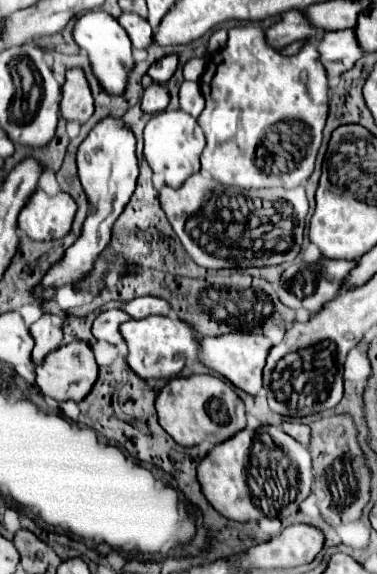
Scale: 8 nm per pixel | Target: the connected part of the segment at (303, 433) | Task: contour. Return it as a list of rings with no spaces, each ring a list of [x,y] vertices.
[[[286,421],[286,423],[282,425],[282,429],[284,429],[284,433],[288,433],[290,437],[294,437],[296,441],[300,441],[302,445],[308,447],[308,439],[310,439],[310,427],[308,427],[308,425]]]

